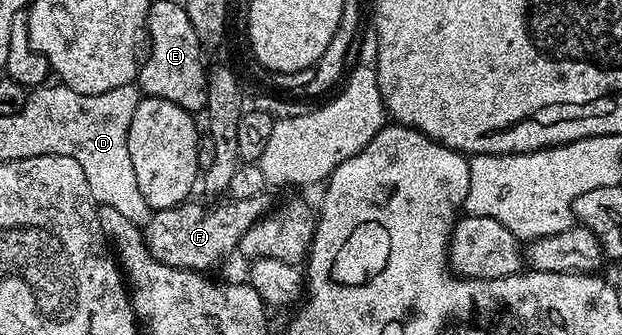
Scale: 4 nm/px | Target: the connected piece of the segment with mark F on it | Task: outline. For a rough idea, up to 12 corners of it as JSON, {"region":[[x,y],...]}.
{"region":[[269,195],[160,208],[144,226],[164,266],[207,270],[272,210]]}

